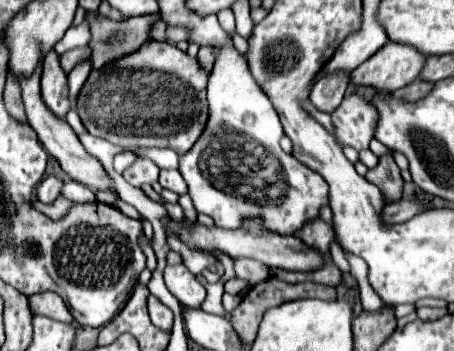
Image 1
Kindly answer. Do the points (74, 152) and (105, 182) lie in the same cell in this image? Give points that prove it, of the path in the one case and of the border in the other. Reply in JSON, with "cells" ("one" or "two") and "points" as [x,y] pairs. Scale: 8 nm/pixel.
{"cells":"one","points":[[86,158]]}

